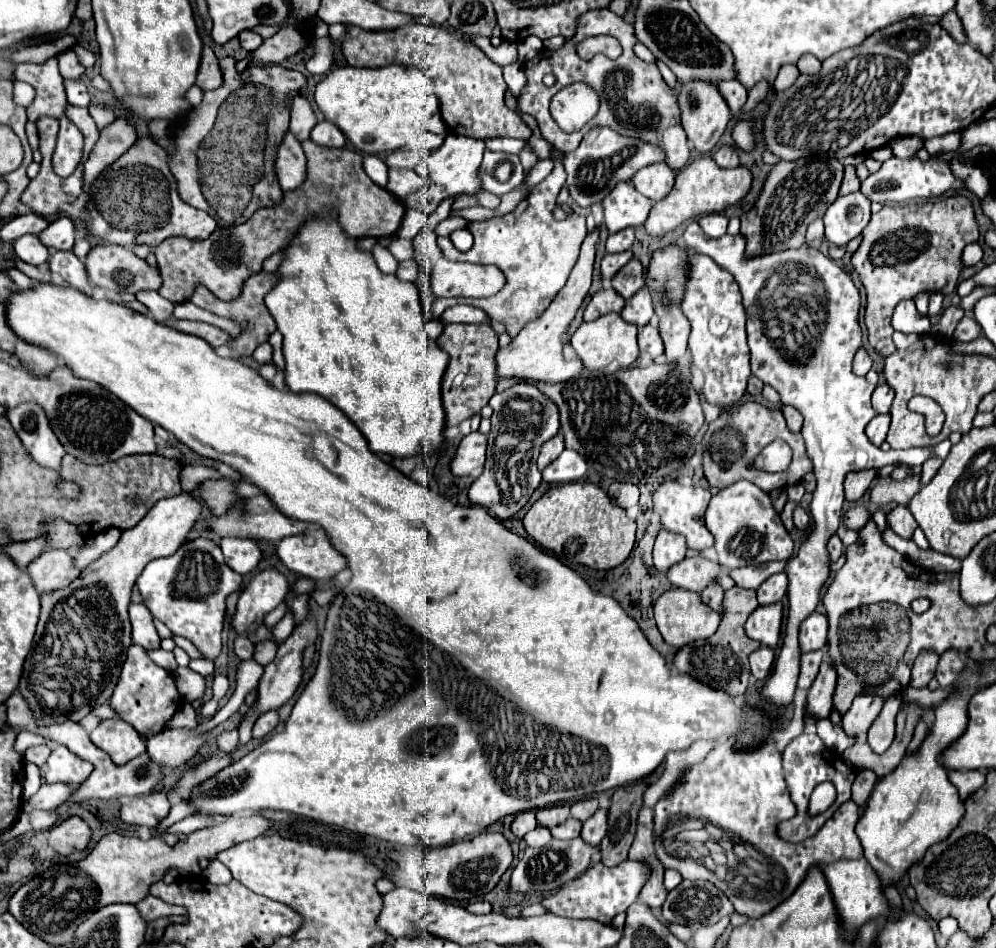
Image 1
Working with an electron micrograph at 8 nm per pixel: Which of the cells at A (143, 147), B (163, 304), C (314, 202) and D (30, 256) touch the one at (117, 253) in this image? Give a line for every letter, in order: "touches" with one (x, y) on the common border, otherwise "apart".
A: touches (115, 244)
B: touches (146, 289)
C: touches (161, 278)
D: apart

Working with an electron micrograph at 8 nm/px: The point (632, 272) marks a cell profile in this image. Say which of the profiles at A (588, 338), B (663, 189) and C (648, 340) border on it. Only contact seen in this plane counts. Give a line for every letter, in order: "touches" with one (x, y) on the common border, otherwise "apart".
A: apart
B: apart
C: apart

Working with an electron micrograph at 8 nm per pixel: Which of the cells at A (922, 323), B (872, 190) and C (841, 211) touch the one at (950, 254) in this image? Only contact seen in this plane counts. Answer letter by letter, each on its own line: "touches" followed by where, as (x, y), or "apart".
A: touches (893, 311)
B: touches (920, 200)
C: touches (866, 224)

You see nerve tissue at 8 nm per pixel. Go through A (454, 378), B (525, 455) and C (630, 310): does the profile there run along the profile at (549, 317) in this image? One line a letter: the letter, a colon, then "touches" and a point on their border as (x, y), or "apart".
A: touches (495, 364)
B: touches (527, 382)
C: apart

